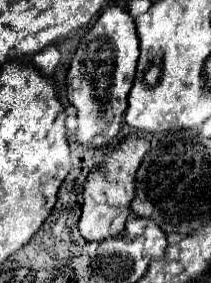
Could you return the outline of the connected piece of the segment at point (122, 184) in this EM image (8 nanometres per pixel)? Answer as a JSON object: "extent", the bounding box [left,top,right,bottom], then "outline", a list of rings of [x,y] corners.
{"extent":[78,137,150,243],"outline":[[[126,137],[116,149],[106,149],[106,157],[98,171],[88,175],[88,181],[84,185],[84,203],[82,203],[82,217],[78,223],[80,235],[86,241],[102,243],[108,237],[118,237],[124,231],[124,225],[128,217],[132,215],[130,203],[136,195],[136,171],[148,153],[150,143],[142,137]]]}

